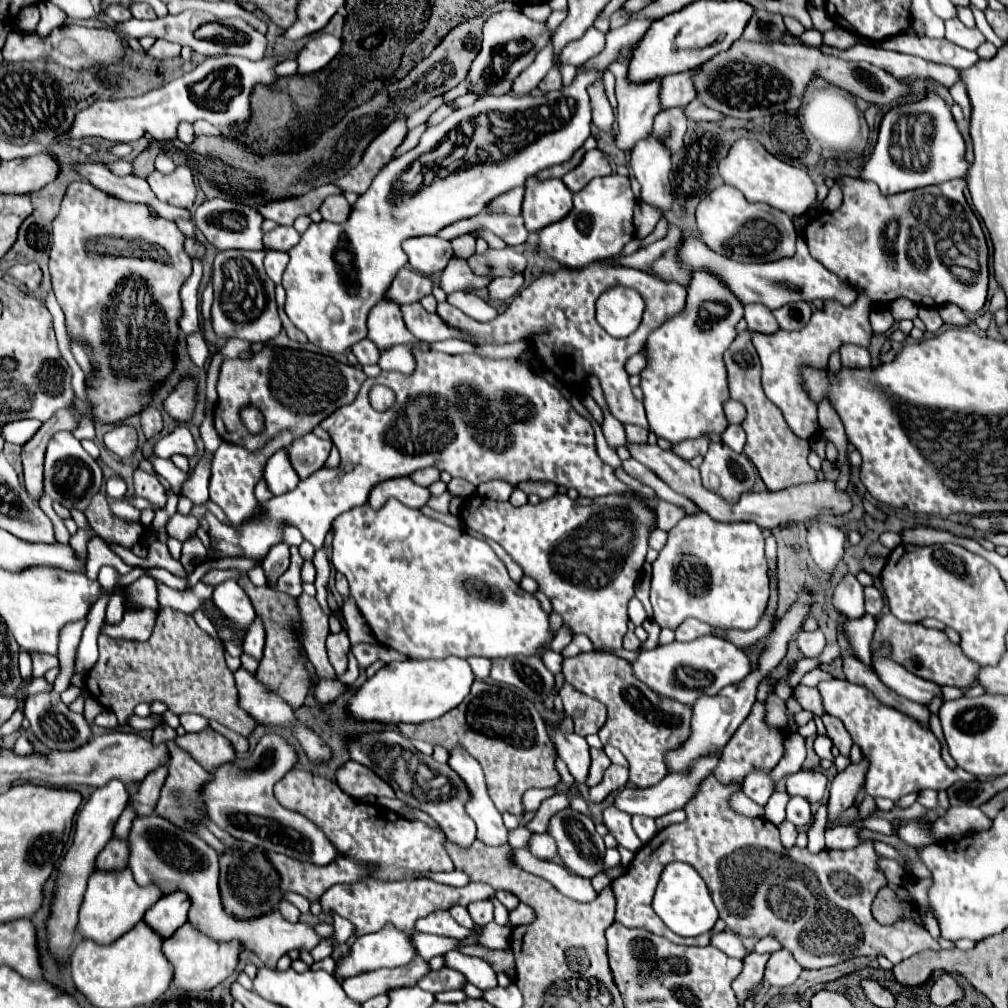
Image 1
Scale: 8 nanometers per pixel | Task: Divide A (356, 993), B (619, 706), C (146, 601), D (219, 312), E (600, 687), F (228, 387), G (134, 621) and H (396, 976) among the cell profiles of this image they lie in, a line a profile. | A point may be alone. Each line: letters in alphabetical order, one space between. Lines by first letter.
A H
B E
C
D
F
G

